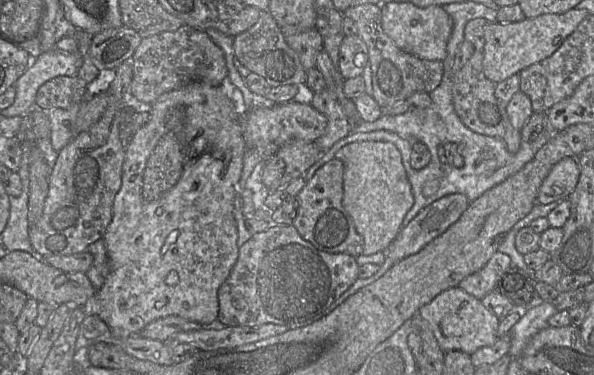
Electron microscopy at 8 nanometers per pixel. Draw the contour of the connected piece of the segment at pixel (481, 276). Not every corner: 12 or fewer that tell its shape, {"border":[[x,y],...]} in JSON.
{"border":[[497,251],[482,269],[458,287],[477,299],[496,290],[498,279],[512,266]]}

